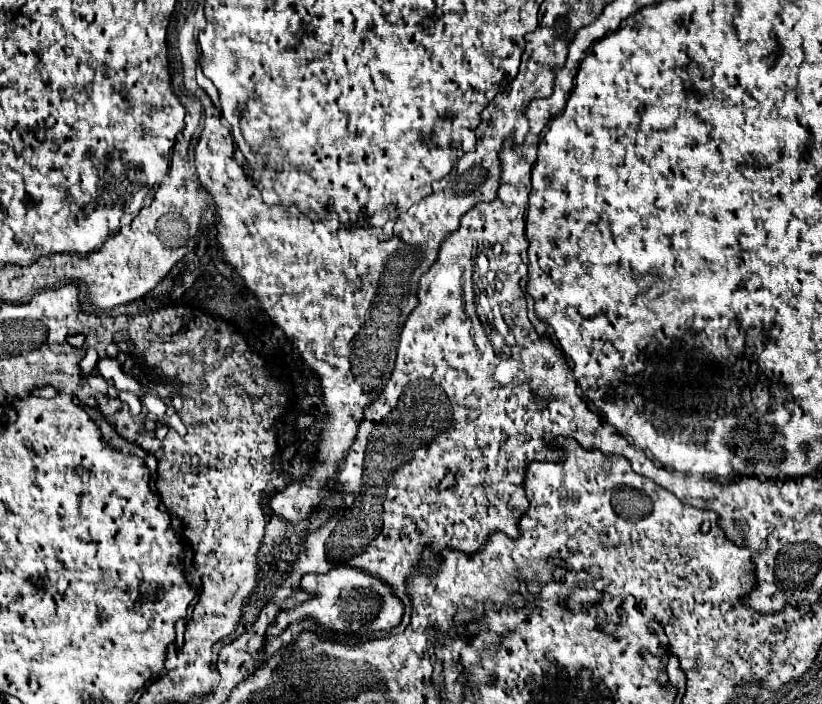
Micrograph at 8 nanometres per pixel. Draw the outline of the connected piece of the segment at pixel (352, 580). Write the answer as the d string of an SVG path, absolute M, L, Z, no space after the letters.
M333 567L325 575L305 575L301 581L301 589L315 593L315 599L305 601L289 611L281 611L277 623L269 627L269 635L279 635L289 623L305 617L313 617L321 627L335 631L337 637L367 641L373 639L375 633L391 631L403 615L403 603L389 591L389 585L365 575L365 571L353 571L351 567Z

